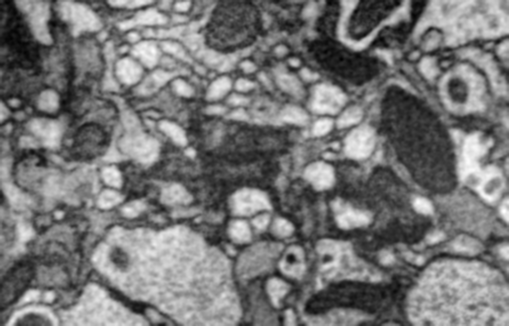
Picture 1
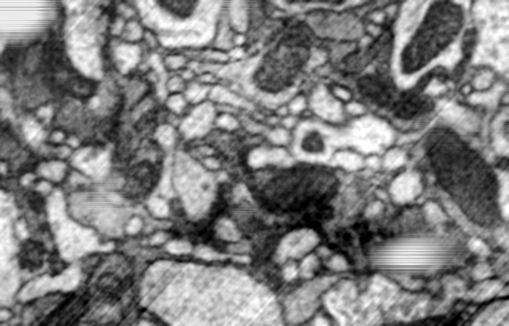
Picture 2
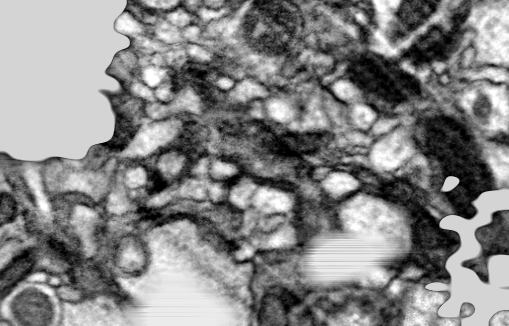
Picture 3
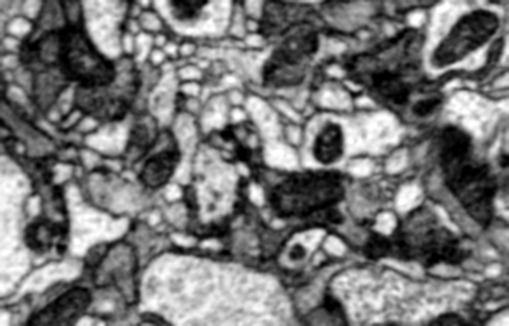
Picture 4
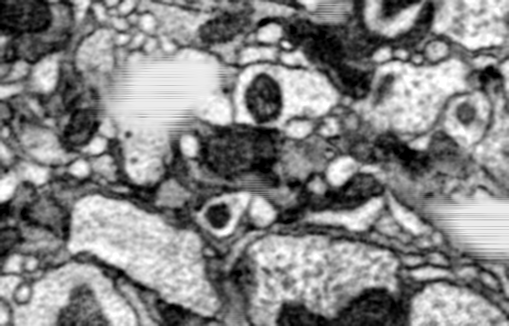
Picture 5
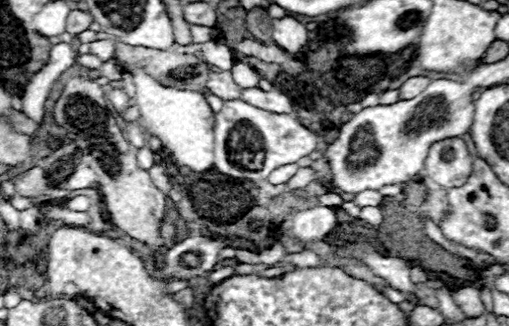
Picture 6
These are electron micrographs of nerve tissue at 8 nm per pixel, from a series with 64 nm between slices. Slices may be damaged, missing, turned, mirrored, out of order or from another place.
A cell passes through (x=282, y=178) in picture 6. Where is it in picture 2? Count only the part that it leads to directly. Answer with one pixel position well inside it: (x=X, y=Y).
(x=351, y=162)

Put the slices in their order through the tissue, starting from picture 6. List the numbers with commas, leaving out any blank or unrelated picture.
6, 5, 4, 2, 1, 3

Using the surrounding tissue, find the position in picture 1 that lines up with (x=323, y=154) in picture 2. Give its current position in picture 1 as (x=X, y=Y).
(x=270, y=118)

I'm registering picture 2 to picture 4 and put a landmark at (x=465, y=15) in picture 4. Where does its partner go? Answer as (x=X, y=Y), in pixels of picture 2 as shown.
(x=433, y=6)

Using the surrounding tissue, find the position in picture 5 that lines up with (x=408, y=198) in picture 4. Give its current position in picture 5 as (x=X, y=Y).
(x=347, y=161)

